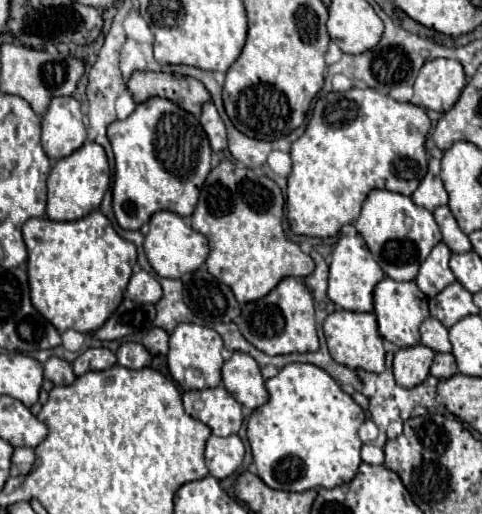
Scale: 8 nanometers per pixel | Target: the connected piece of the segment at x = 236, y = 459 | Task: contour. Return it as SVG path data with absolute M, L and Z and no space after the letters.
M210 435L206 441L206 467L216 479L230 477L244 459L244 443L238 435L218 437Z

